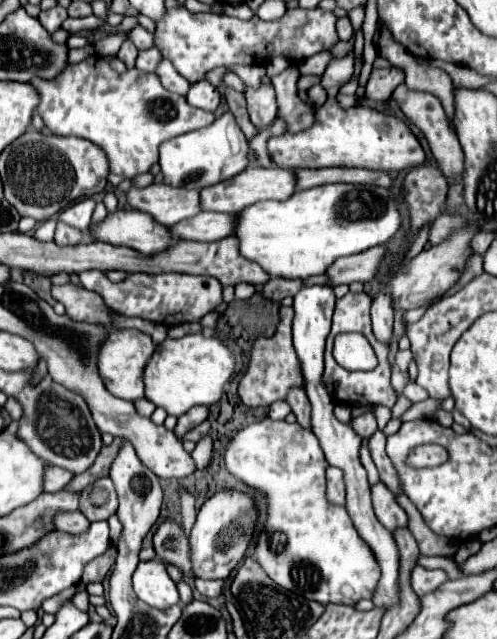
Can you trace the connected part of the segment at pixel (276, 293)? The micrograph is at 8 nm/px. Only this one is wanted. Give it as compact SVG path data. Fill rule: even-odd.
M273 277L267 281L267 285L263 285L261 295L269 301L283 301L287 295L295 295L301 289L301 281L299 279L281 279L281 277Z

